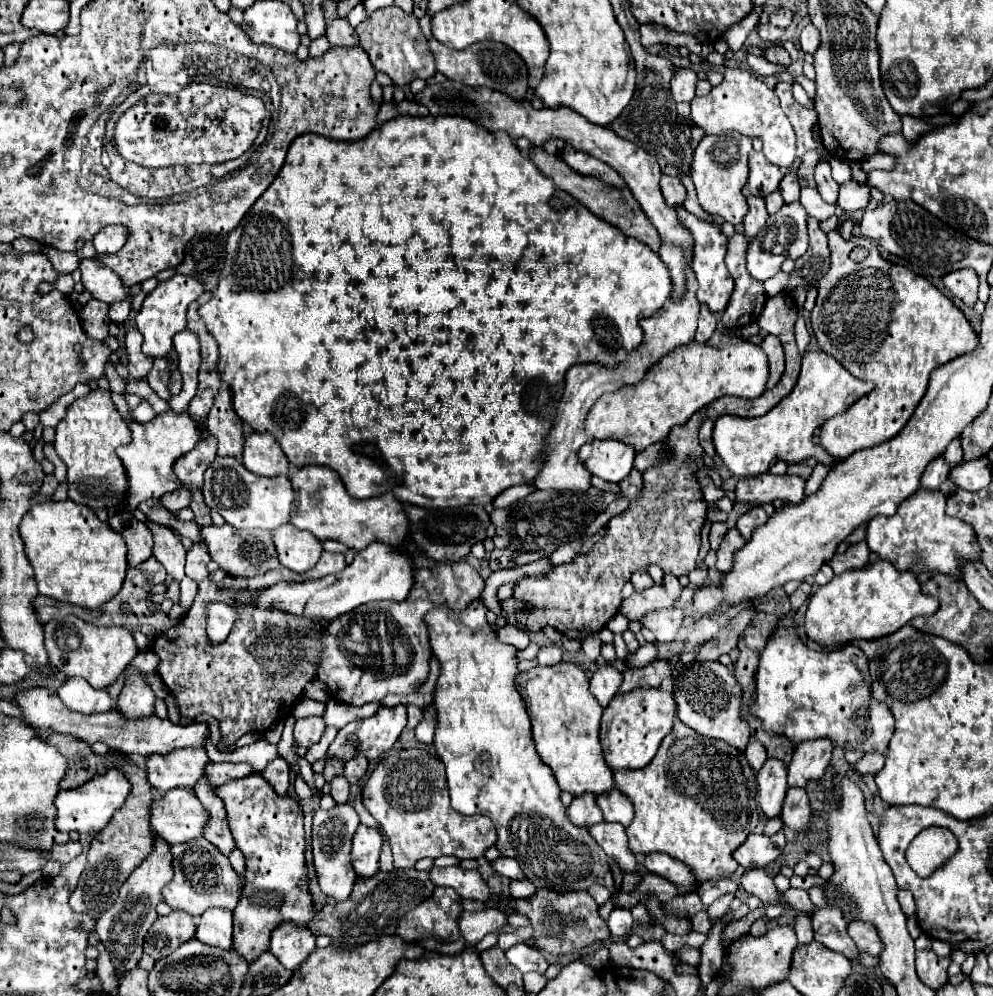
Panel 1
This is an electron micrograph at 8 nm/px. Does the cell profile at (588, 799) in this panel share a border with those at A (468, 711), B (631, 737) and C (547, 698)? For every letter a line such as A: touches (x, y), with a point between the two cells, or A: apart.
A: touches (573, 823)
B: apart
C: touches (585, 792)

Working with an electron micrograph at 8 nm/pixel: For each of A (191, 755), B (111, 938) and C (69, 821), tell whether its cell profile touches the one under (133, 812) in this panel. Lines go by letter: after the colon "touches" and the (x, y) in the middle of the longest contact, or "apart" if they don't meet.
A: touches (148, 781)
B: touches (131, 873)
C: touches (125, 798)

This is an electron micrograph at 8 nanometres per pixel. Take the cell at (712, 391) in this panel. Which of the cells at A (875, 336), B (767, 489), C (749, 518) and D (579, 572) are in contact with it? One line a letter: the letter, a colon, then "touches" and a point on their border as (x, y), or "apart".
A: apart
B: apart
C: apart
D: touches (710, 403)

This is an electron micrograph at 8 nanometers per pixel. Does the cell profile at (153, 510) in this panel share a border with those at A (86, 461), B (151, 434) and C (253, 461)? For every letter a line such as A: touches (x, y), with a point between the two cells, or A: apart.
A: apart
B: touches (147, 499)
C: apart

